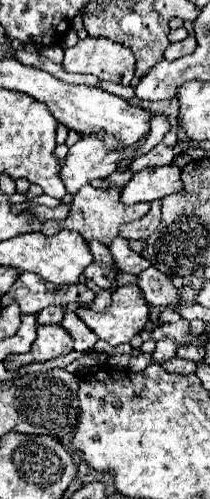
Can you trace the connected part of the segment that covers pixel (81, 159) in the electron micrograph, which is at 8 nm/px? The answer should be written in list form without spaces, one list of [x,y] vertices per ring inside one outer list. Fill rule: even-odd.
[[[85,135],[81,137],[71,149],[69,149],[69,155],[67,159],[63,159],[63,167],[61,167],[61,179],[65,181],[65,187],[67,187],[67,193],[77,193],[83,185],[87,185],[89,181],[93,179],[103,179],[103,177],[109,177],[111,173],[117,171],[117,161],[121,159],[131,159],[135,157],[135,153],[139,151],[139,147],[147,141],[147,135],[139,141],[139,143],[133,143],[131,147],[123,147],[123,151],[113,151],[107,147],[107,143],[103,143],[103,135],[91,139],[91,135]]]

